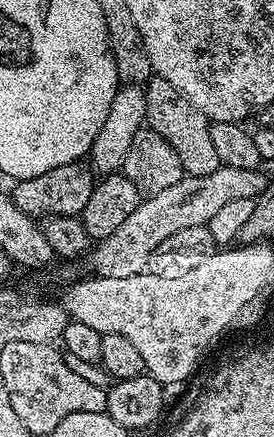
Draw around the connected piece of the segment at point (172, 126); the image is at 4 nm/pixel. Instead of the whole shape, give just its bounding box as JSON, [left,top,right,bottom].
[145,78,222,176]

